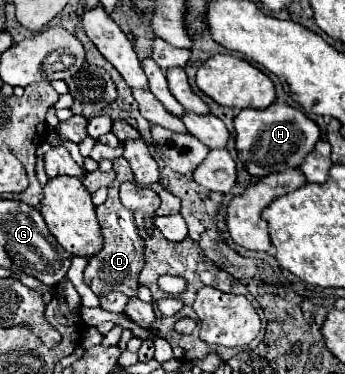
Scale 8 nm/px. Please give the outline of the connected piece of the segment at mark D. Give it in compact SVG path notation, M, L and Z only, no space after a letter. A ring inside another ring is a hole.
M118 157L114 161L114 171L116 171L116 179L108 187L108 199L100 207L96 207L98 221L100 221L102 235L104 235L104 245L96 253L96 257L90 257L90 261L84 269L84 283L98 297L108 291L120 291L126 297L136 297L138 295L138 275L144 265L144 239L138 235L138 227L134 223L130 209L126 209L118 197L120 185L124 181L134 181L134 177L132 177L132 169L124 161L124 157Z

